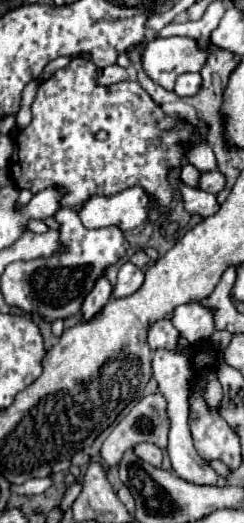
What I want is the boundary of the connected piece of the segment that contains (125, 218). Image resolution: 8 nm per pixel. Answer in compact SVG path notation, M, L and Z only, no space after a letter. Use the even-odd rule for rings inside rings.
M130 187L116 195L94 195L88 197L78 209L78 217L86 229L102 229L118 225L118 229L128 231L146 221L148 197L140 187Z

